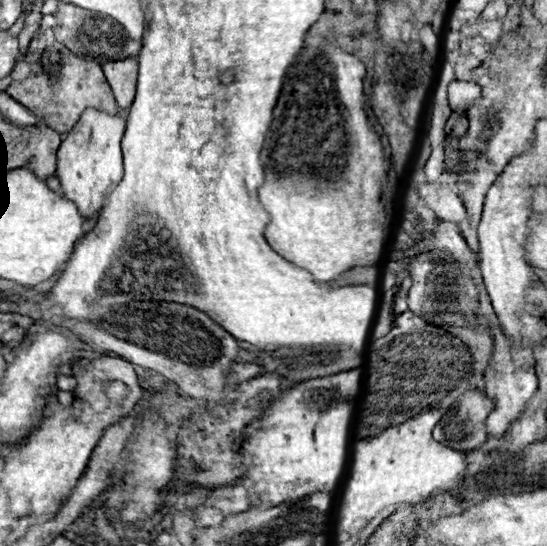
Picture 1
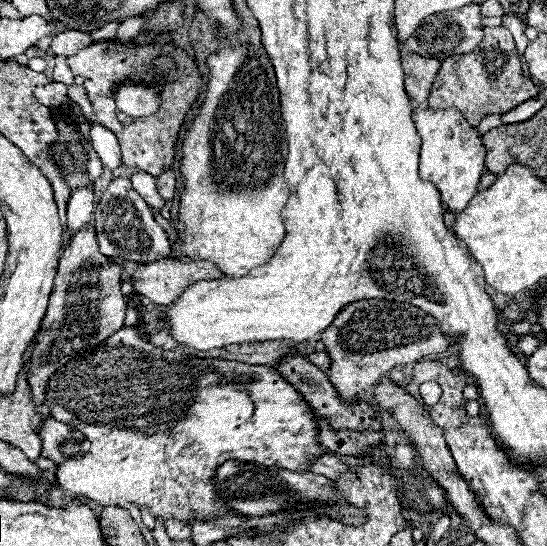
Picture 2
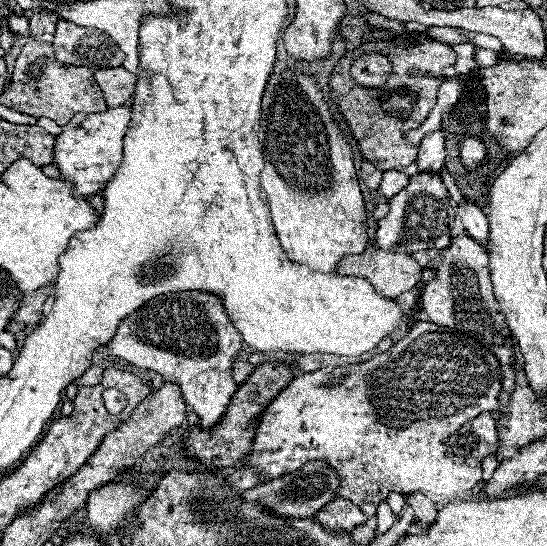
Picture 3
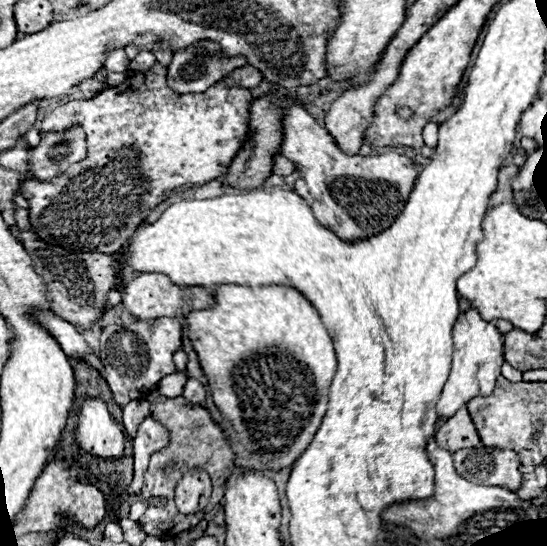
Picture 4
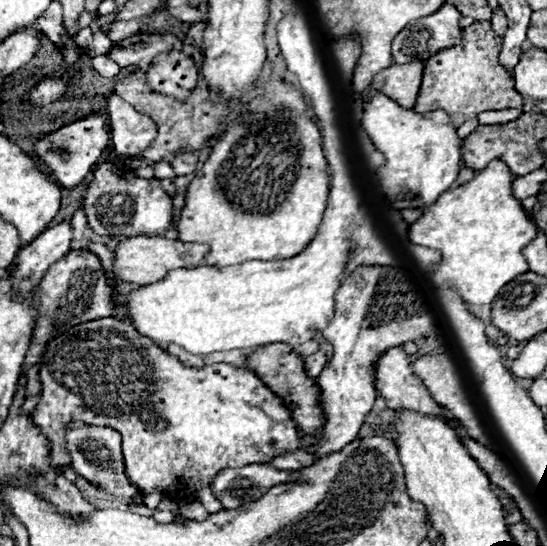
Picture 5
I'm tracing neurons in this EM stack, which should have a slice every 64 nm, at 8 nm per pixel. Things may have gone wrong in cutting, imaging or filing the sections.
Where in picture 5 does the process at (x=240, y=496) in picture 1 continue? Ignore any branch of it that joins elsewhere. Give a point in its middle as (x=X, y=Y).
(x=293, y=462)

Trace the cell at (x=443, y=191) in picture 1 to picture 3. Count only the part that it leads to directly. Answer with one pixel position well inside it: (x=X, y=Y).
(x=470, y=213)

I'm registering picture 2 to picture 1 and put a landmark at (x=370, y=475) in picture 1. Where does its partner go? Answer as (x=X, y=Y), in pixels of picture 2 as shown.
(x=140, y=466)

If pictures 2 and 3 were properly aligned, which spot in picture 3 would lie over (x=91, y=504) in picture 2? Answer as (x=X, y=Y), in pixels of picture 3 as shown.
(x=452, y=499)

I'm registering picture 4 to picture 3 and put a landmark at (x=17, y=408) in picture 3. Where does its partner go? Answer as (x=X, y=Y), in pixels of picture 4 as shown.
(x=506, y=71)

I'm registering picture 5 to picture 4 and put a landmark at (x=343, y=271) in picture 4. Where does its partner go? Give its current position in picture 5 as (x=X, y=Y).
(x=350, y=252)

